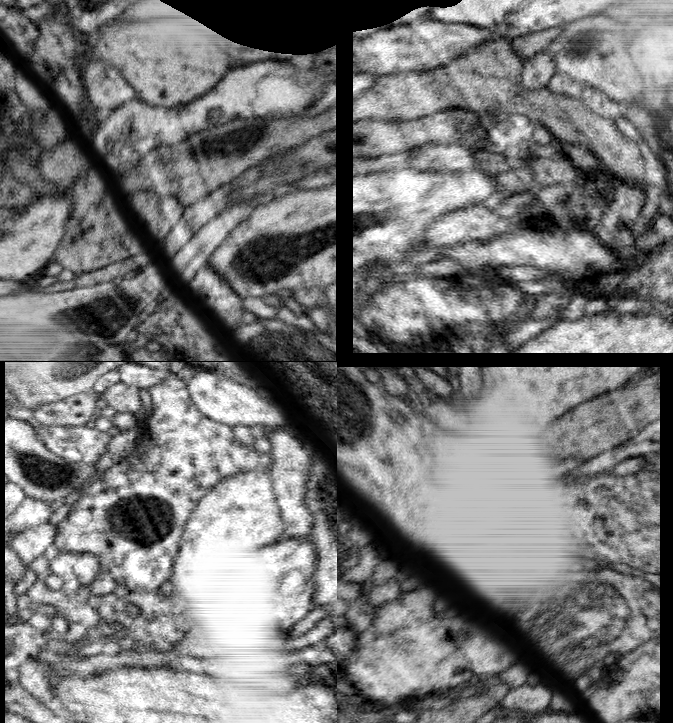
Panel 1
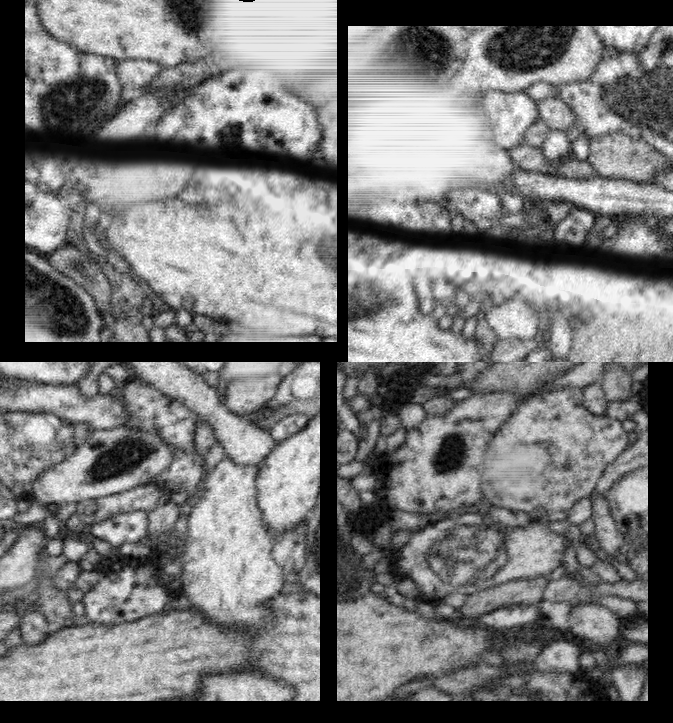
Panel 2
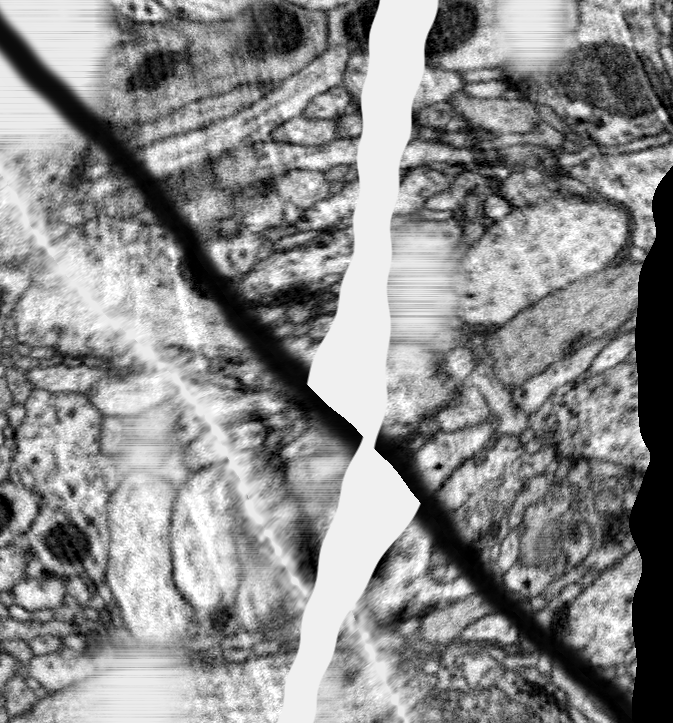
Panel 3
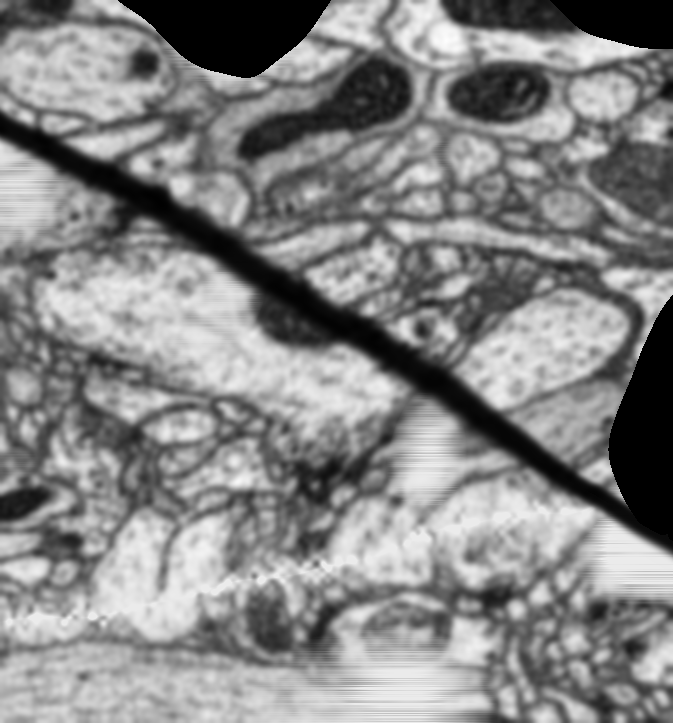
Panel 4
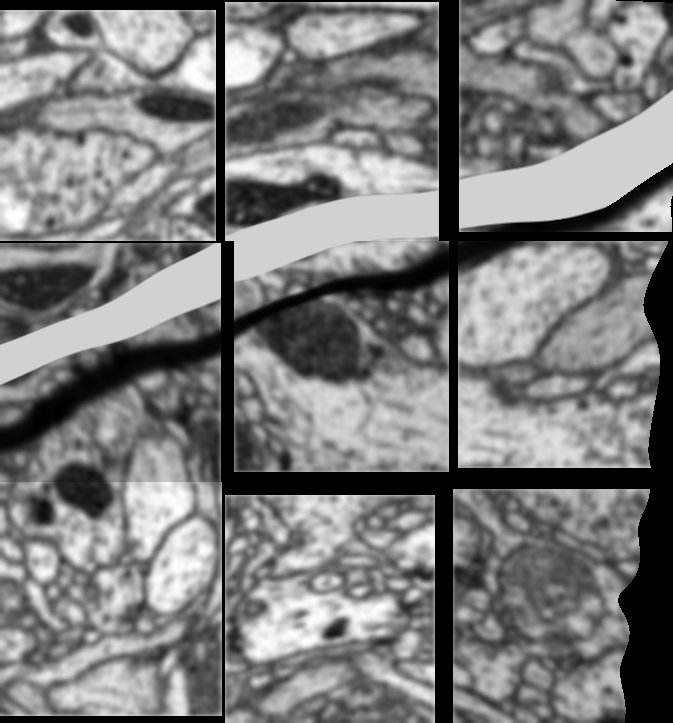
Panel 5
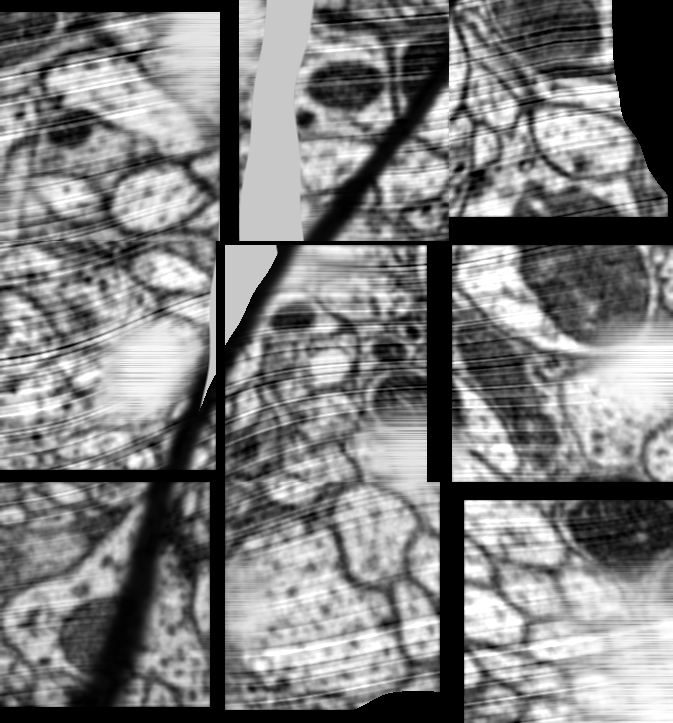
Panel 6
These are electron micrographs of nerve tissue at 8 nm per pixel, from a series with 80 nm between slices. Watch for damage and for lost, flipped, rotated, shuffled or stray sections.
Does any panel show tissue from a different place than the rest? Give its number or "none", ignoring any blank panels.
6

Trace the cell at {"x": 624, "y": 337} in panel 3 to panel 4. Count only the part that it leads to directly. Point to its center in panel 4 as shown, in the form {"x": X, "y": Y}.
{"x": 601, "y": 471}

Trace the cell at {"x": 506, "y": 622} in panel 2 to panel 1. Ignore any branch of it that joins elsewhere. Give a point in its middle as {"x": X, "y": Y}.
{"x": 537, "y": 699}

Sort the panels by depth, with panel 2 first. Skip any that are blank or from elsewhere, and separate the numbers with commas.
2, 4, 3, 1, 5

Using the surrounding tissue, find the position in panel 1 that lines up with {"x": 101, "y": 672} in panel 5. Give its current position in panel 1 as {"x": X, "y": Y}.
{"x": 135, "y": 682}

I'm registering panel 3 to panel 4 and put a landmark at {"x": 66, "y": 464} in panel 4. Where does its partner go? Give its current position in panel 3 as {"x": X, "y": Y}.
{"x": 35, "y": 456}

